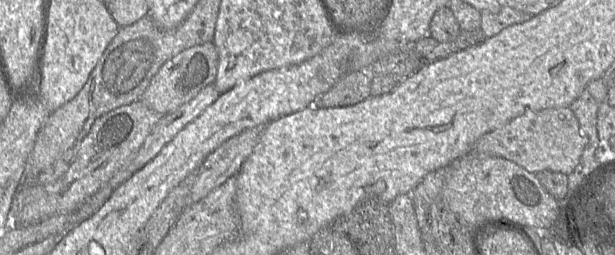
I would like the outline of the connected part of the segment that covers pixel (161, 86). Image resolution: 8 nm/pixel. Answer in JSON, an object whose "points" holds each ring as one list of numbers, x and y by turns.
{"points":[[213,41,190,47,161,66,140,100,160,115,169,114,214,82,218,63,218,51]]}

